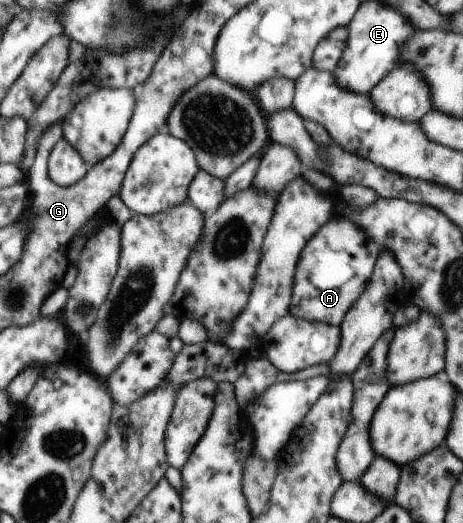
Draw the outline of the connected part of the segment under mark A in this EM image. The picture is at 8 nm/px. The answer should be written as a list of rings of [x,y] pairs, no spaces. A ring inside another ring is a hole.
[[[335,214],[301,251],[288,313],[297,319],[340,326],[349,309],[365,291],[380,251],[381,247],[355,223]]]

